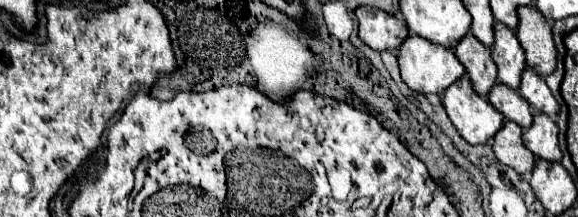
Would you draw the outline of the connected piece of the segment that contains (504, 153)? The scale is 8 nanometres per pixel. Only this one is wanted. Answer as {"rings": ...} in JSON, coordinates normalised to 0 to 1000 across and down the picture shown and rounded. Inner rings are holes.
{"rings":[[[872,562],[869,599],[855,627],[855,710],[858,728],[889,774],[896,802],[913,802],[924,774],[924,710],[903,664],[903,599],[889,562]]]}

